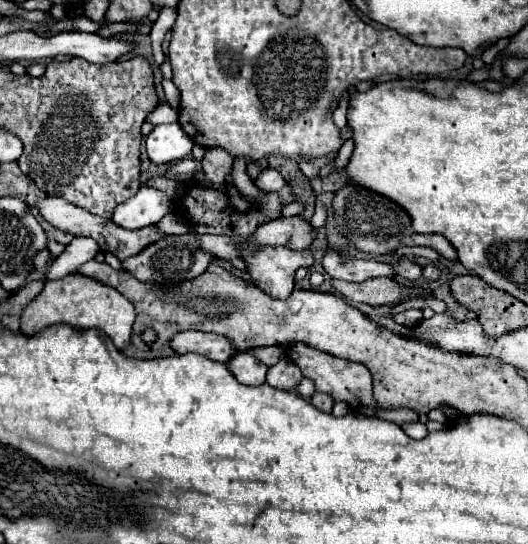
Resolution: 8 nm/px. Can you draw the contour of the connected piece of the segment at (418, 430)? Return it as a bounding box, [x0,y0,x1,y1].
[402,423,428,439]

